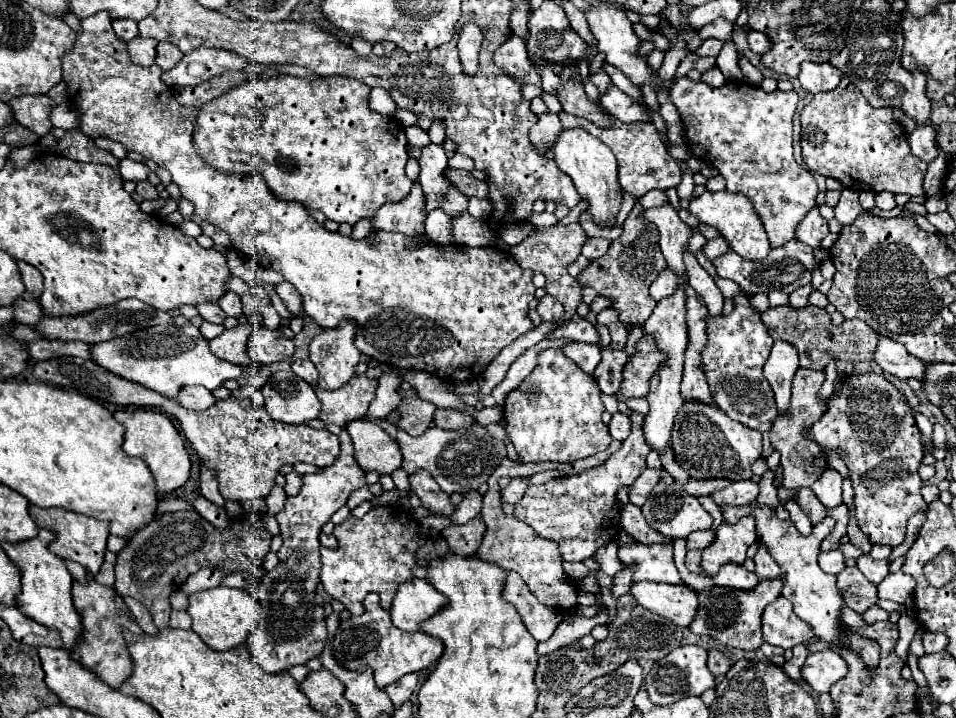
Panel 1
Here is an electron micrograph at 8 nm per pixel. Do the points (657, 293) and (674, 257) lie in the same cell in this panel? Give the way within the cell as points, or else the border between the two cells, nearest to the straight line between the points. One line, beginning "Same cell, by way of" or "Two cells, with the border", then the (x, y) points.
Two cells, with the border (668, 267), (676, 274), (678, 278)

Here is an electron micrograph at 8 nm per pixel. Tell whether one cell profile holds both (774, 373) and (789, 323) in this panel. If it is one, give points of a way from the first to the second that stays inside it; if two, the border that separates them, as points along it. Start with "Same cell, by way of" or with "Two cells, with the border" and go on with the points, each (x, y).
Two cells, with the border (774, 340), (790, 341), (797, 348), (798, 356), (800, 359), (800, 366)

